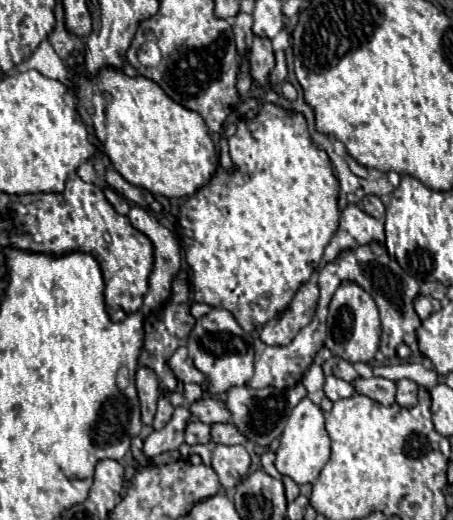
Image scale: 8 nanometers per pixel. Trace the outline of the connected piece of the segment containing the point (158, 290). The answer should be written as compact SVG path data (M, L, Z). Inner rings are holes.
M132 206L128 218L136 230L144 232L154 242L156 248L154 270L150 276L150 290L142 306L142 312L148 314L156 310L162 302L166 302L166 298L170 296L172 280L180 270L180 244L176 236L168 228L164 228L156 218L152 218L144 208Z

